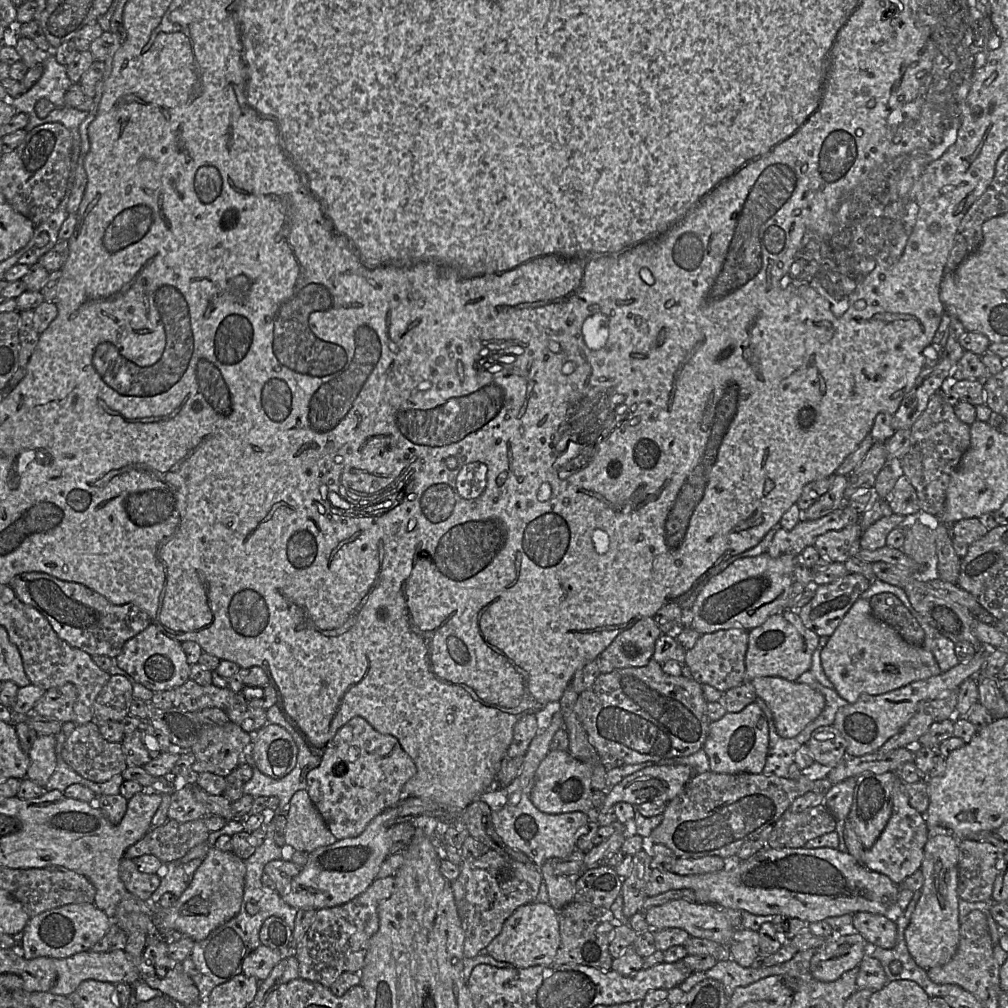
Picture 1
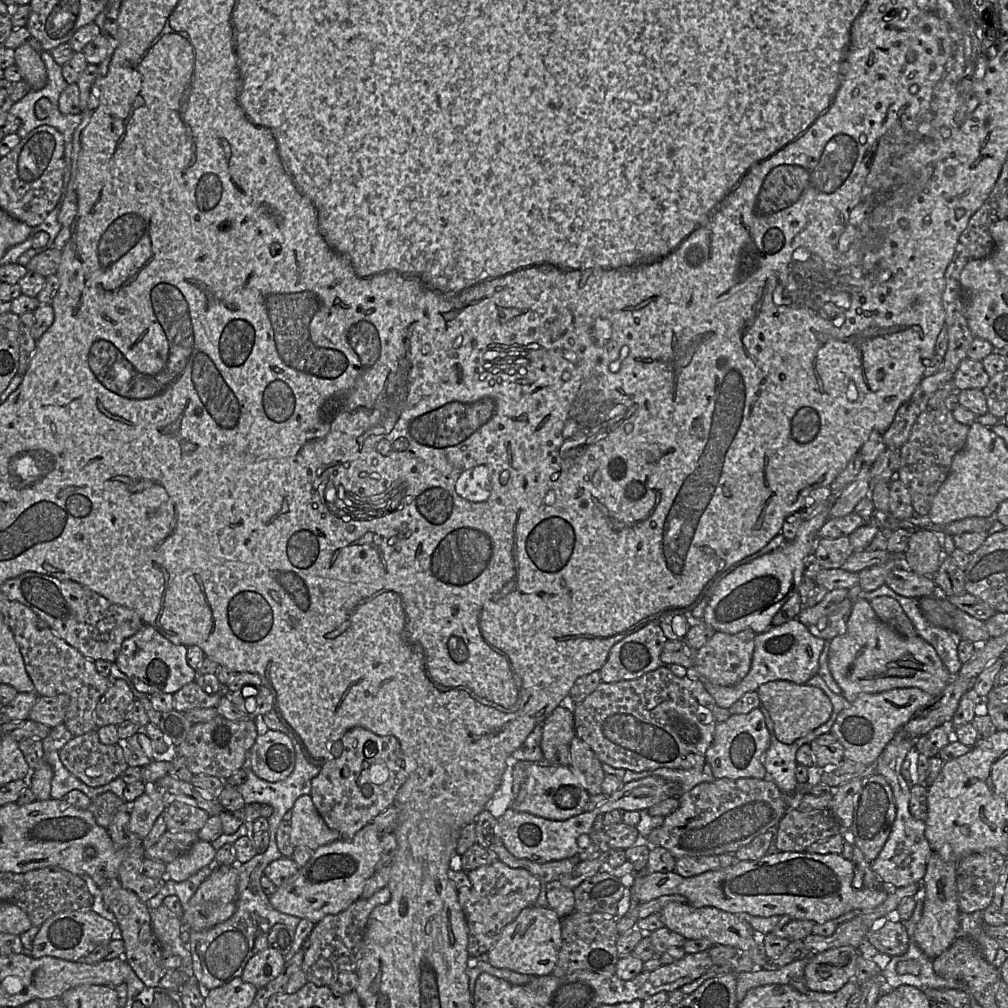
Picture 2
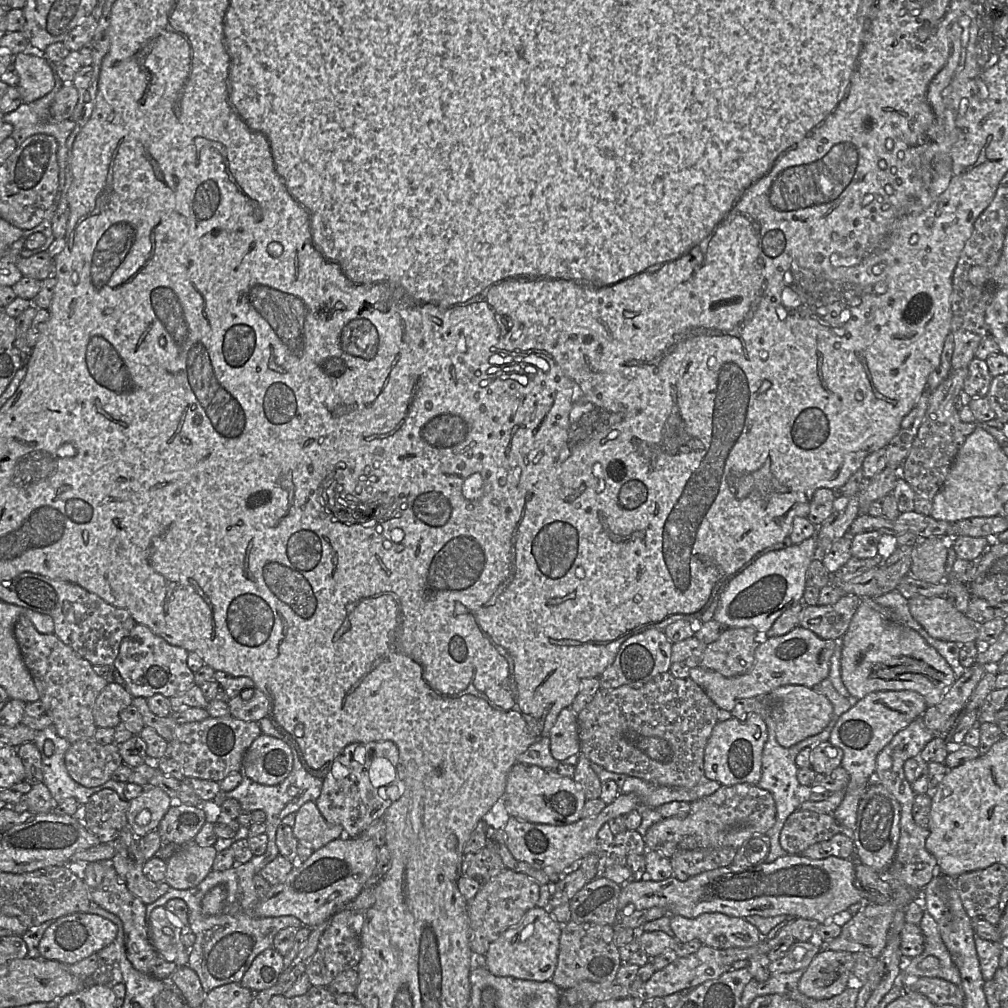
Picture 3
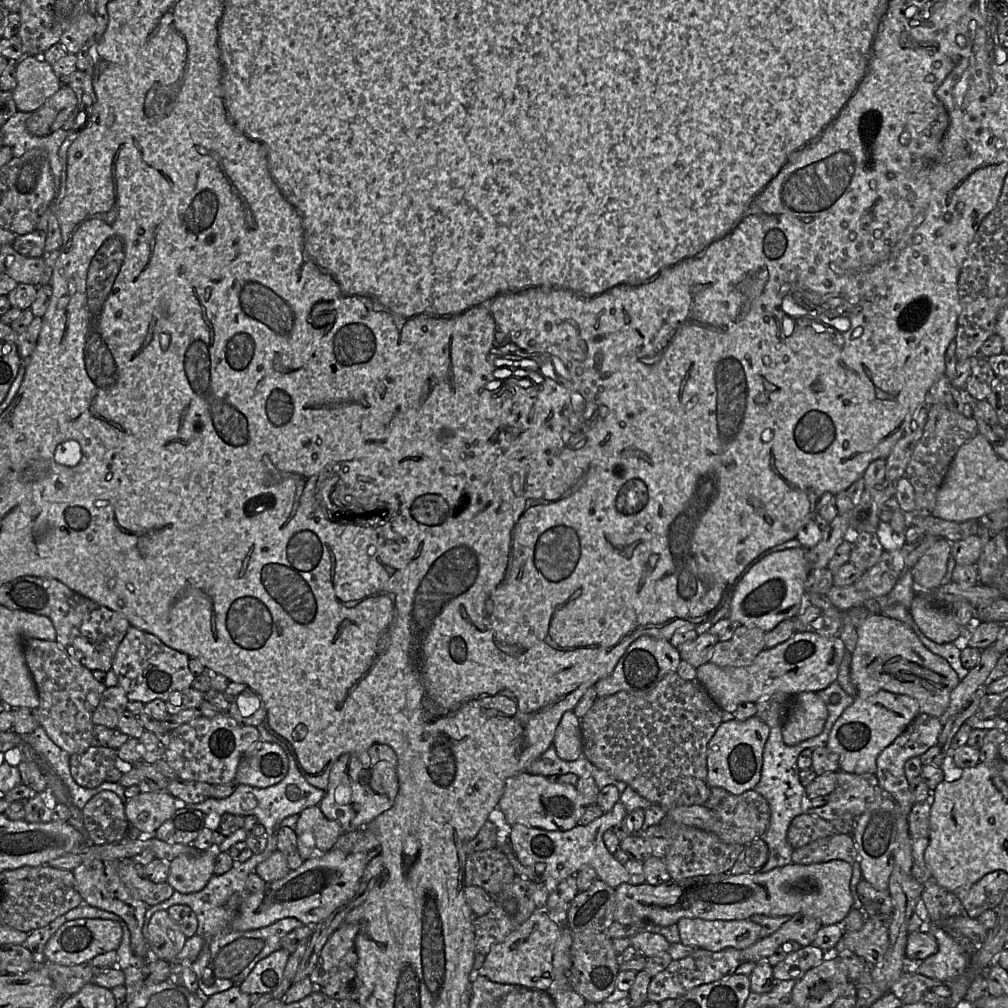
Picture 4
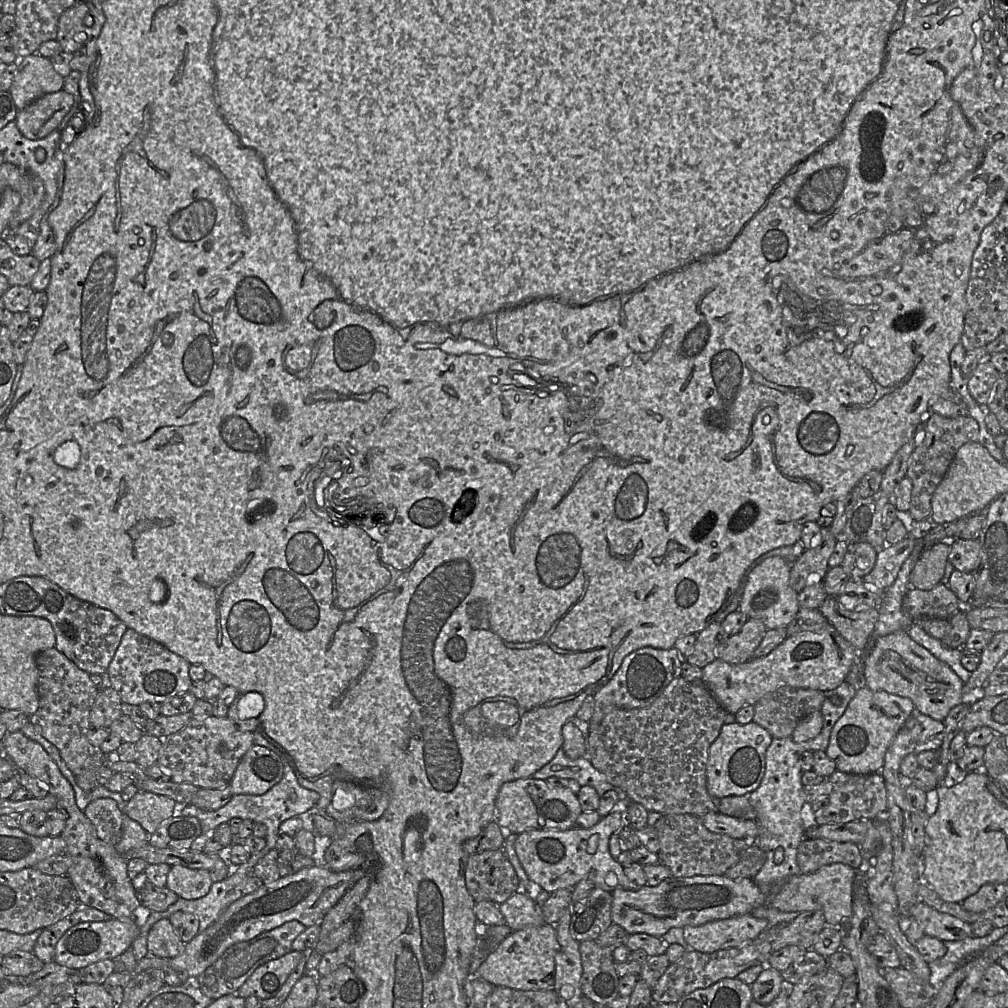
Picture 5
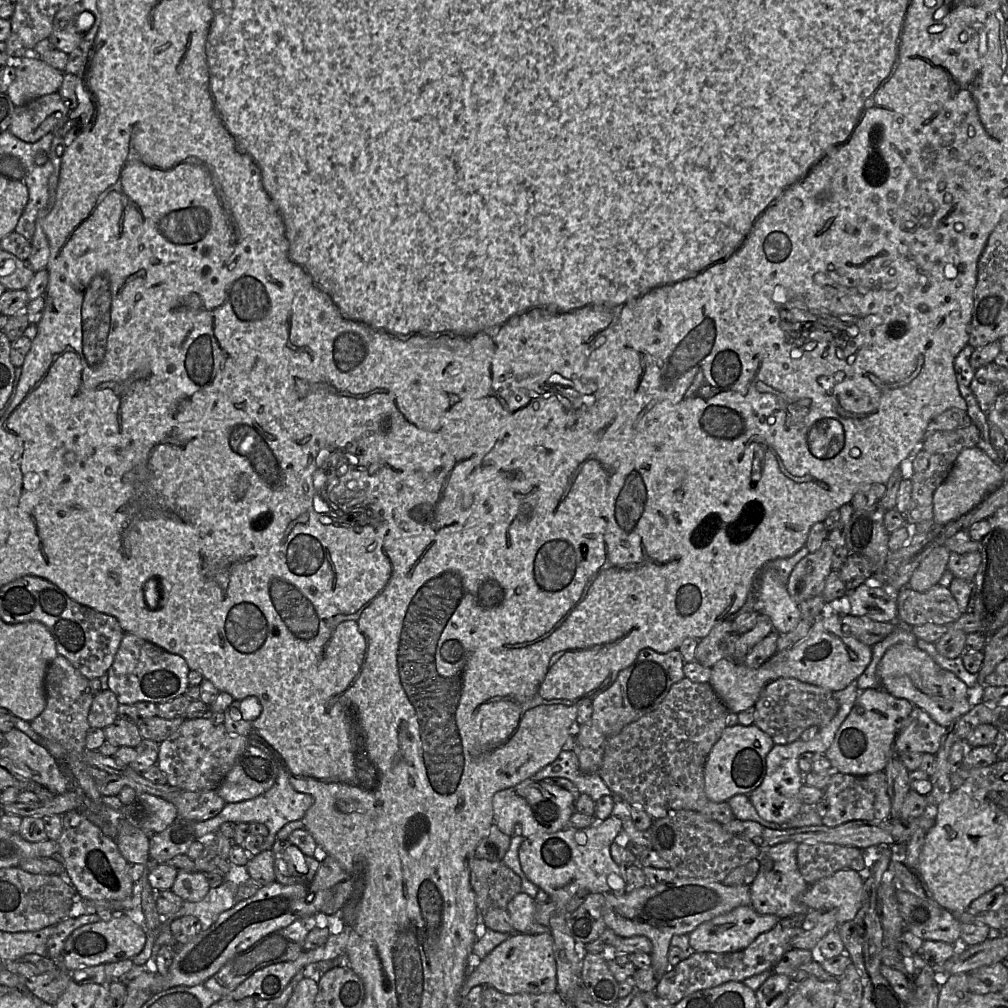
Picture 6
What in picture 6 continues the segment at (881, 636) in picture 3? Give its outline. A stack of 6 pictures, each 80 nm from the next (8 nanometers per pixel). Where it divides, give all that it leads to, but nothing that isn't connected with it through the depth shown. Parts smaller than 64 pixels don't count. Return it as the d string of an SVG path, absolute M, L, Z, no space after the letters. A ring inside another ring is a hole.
M898 643L883 655L877 668L882 688L897 698L907 699L923 709L938 724L948 727L982 699L982 690L971 690L952 672L939 666L917 646Z

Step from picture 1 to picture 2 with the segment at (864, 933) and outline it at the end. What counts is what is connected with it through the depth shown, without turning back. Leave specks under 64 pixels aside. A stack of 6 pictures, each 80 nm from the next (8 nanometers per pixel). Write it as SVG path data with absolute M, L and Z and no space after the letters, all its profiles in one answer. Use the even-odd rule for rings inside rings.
M888 919L876 920L868 931L866 940L868 948L889 956L904 954L909 944L909 937L902 922Z

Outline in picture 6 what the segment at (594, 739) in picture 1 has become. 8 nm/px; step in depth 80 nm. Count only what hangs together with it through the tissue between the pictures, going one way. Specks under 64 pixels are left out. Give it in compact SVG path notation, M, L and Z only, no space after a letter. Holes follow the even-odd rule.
M684 677L673 684L660 705L652 712L625 726L605 745L603 762L598 774L626 803L641 805L654 820L679 810L692 810L721 825L736 819L727 802L713 802L704 792L704 765L713 745L727 727L728 711L709 683L692 682Z

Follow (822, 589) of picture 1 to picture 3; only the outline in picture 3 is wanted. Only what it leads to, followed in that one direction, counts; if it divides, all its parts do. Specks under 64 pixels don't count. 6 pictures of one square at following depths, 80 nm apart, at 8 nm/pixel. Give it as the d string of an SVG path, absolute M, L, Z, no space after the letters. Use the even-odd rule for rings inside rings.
M846 594L830 605L803 605L799 626L824 640L842 639L860 604L860 598Z

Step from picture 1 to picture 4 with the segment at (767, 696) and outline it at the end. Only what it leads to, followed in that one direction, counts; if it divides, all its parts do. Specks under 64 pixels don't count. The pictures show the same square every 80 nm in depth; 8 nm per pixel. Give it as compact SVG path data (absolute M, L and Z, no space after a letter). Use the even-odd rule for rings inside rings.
M815 692L796 694L781 727L783 742L794 746L817 736L822 732L827 716L826 704Z

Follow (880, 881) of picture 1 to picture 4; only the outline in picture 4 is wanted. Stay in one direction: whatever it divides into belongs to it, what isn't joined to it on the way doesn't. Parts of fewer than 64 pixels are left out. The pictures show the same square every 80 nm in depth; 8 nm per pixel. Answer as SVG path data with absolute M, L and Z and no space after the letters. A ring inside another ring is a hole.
M843 860L823 863L790 863L776 867L768 872L743 873L733 875L730 872L694 876L682 880L670 879L659 885L647 882L640 885L623 883L615 890L614 921L628 925L634 923L653 923L665 927L682 918L704 920L745 920L755 914L778 917L803 914L820 920L823 925L841 923L852 909L853 897L850 891L852 864Z

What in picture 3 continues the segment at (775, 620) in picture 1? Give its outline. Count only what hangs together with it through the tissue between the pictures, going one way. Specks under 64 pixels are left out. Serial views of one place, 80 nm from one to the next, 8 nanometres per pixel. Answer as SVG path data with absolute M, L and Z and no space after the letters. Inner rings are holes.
M797 626L783 636L763 637L755 651L752 667L736 677L725 677L715 671L690 668L689 678L697 683L719 709L731 711L741 700L766 696L774 689L785 685L813 687L828 678L830 659L837 646L836 640L824 640L812 631Z

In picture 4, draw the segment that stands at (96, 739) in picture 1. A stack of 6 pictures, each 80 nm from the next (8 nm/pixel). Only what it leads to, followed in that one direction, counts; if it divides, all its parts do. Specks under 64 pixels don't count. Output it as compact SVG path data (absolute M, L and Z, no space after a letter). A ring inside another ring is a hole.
M90 746L84 753L70 755L70 773L79 786L92 789L106 782L106 774L116 762L117 750Z

